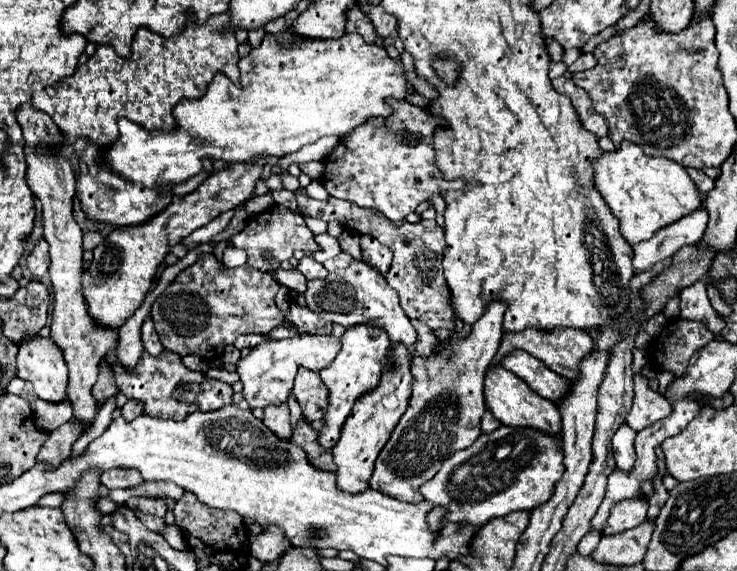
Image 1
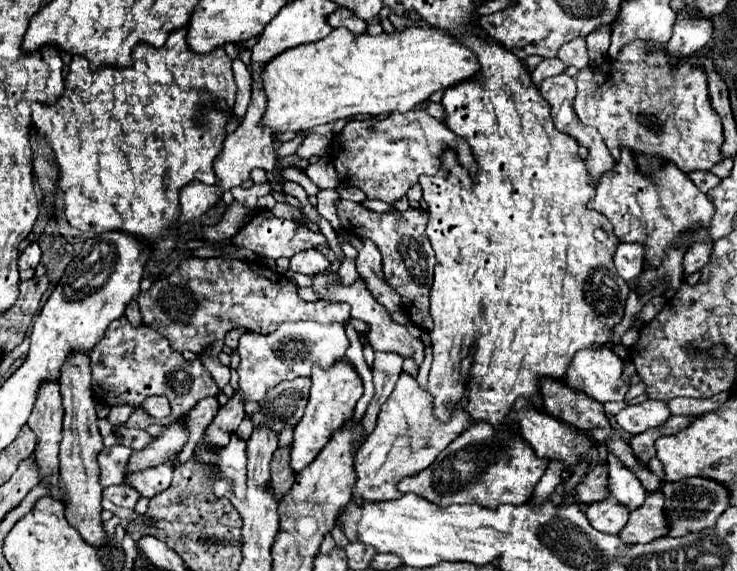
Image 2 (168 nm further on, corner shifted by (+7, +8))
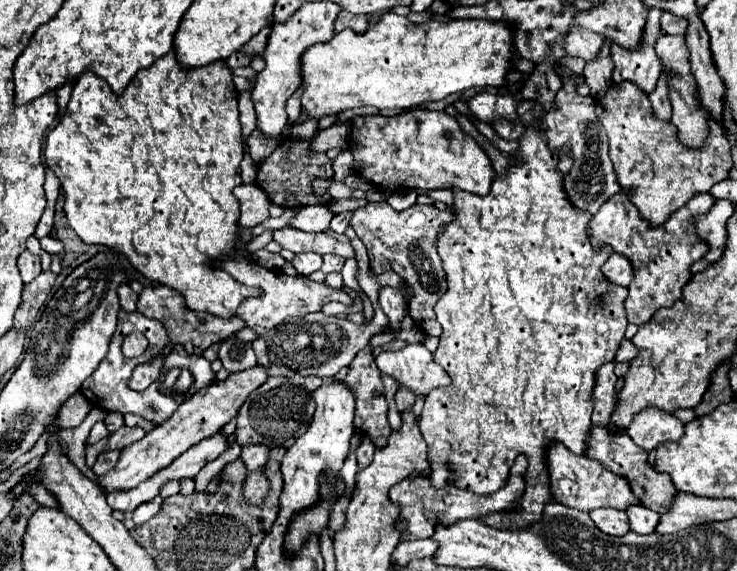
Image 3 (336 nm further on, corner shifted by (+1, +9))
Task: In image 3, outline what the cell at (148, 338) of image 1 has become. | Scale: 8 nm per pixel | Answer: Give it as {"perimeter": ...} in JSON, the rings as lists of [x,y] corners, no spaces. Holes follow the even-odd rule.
{"perimeter":[[[122,285],[118,289],[118,297],[120,297],[120,305],[126,313],[134,313],[136,311],[136,301],[138,301],[138,295],[128,287],[128,285]]]}

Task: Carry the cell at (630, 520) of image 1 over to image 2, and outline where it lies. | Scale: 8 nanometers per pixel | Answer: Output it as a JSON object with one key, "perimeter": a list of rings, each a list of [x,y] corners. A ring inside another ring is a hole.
{"perimeter":[[[608,496],[606,500],[602,500],[598,504],[592,504],[586,510],[590,524],[598,532],[606,532],[606,534],[618,534],[624,528],[624,524],[628,522],[628,514],[630,514],[628,508],[624,508],[612,496]]]}

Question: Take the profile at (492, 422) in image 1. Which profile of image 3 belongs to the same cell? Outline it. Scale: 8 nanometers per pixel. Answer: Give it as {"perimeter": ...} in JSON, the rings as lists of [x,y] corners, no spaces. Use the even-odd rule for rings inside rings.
{"perimeter":[[[604,363],[596,371],[596,383],[592,389],[592,423],[608,423],[616,407],[616,373],[614,363]]]}

